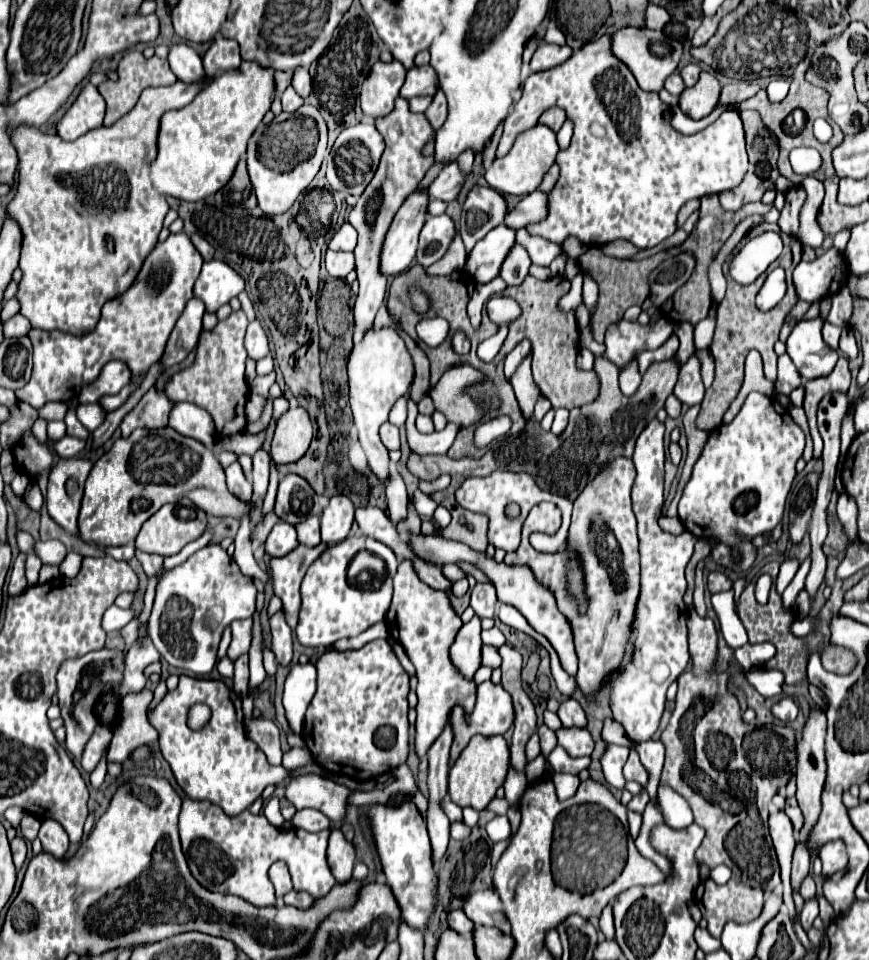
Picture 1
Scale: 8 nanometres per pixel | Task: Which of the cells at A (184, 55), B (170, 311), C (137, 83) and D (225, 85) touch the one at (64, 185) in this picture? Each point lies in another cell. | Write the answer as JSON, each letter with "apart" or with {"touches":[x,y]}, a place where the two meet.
{"A":{"touches":[189,82]},"B":{"touches":[102,306]},"C":{"touches":[136,103]},"D":{"touches":[157,142]}}

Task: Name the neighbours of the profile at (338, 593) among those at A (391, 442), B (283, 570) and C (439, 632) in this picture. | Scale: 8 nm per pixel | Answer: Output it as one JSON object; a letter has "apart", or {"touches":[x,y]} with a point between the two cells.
{"A":"apart","B":{"touches":[300,586]},"C":{"touches":[393,589]}}

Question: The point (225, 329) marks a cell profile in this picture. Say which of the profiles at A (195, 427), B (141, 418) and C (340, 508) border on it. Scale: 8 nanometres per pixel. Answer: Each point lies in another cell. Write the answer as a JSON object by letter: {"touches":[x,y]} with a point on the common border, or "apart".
{"A":{"touches":[202,409]},"B":{"touches":[166,396]},"C":"apart"}

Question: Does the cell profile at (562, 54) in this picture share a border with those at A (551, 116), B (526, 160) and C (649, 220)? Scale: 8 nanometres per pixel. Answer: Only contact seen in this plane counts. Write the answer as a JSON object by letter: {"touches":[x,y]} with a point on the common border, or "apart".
{"A":"apart","B":"apart","C":{"touches":[554,66]}}

